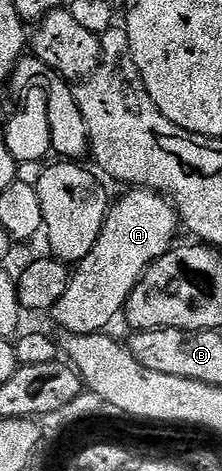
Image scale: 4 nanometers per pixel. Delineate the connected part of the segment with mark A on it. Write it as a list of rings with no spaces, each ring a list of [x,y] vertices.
[[[130,188],[118,203],[109,207],[100,236],[81,262],[73,267],[70,283],[54,305],[52,317],[60,329],[71,334],[101,334],[114,317],[126,308],[132,288],[153,262],[175,245],[180,219],[169,198],[156,190]]]

